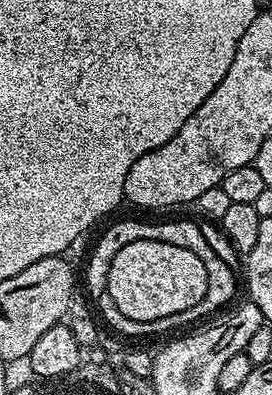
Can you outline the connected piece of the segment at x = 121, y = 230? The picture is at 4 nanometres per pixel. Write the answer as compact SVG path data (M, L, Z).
M129 218L127 220L119 220L105 229L103 234L98 238L85 268L85 286L91 294L90 297L96 298L107 291L109 267L113 264L114 257L126 245L133 244L136 240L159 240L162 243L176 245L177 248L186 248L189 252L193 252L195 256L199 256L207 274L206 294L201 298L200 303L195 304L193 308L186 309L185 312L179 312L176 315L170 315L169 317L175 318L175 322L167 322L167 326L159 326L159 335L155 331L155 323L153 321L135 320L125 320L125 324L119 324L121 326L120 335L124 337L146 336L147 338L155 338L179 332L186 329L187 327L185 326L209 317L232 300L237 290L236 271L229 268L225 264L225 261L217 255L217 252L211 249L211 245L207 243L203 235L201 224L198 221L193 222L185 218L161 223L143 222Z

